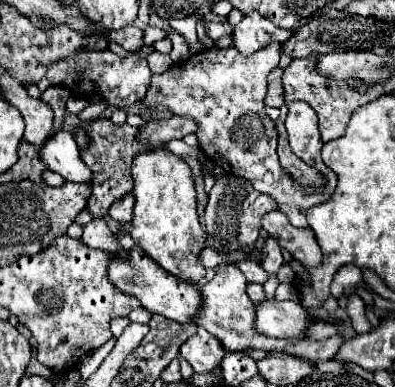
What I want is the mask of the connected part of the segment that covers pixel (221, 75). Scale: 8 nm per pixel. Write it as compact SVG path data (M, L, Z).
M272 43L250 57L240 55L232 47L212 47L188 57L182 63L172 65L166 73L152 75L152 85L142 103L146 107L162 105L174 115L188 115L196 119L196 123L200 123L200 133L196 133L200 149L212 157L218 167L222 167L226 173L250 181L256 191L274 197L280 205L280 211L288 215L294 227L306 227L306 211L312 205L320 205L330 199L336 187L336 173L324 167L326 185L304 189L302 185L294 183L292 177L280 167L276 155L276 125L264 113L264 95L268 87L266 75L278 67L278 61L280 43Z

